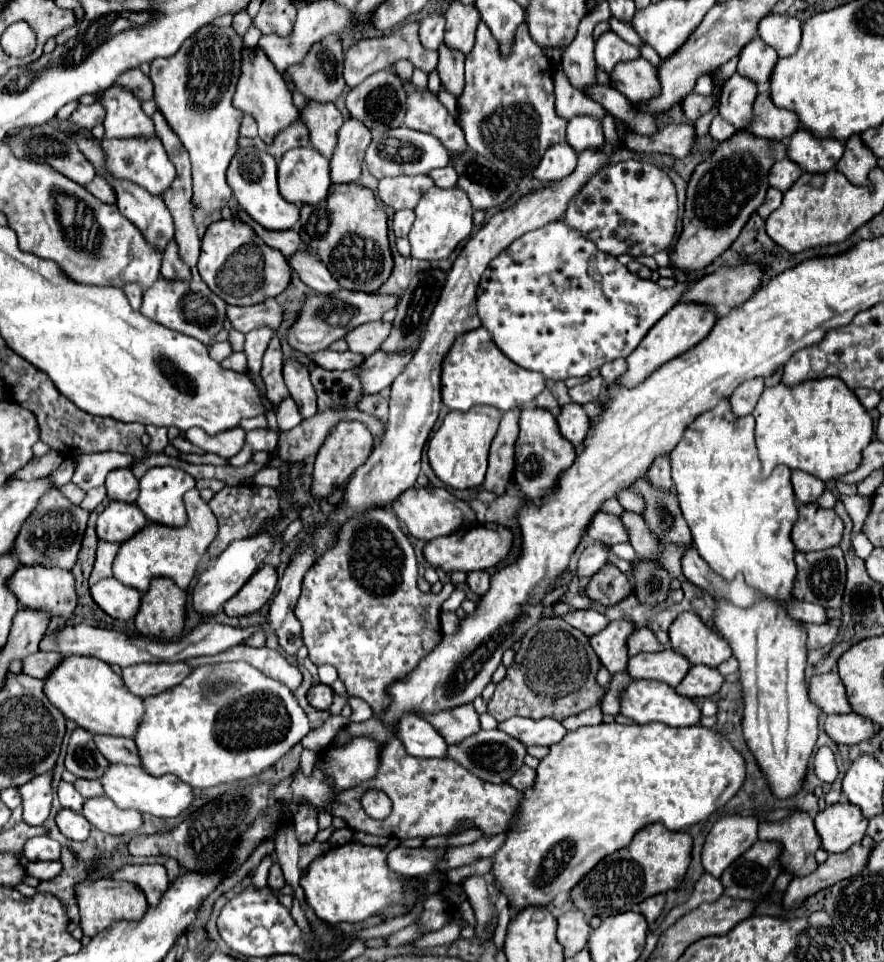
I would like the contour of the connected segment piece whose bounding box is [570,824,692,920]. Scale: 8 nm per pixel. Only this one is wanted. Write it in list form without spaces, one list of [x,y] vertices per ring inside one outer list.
[[[650,824],[640,830],[626,848],[604,858],[596,868],[592,868],[584,880],[572,888],[570,900],[586,918],[598,916],[604,920],[620,912],[638,910],[640,902],[646,898],[664,894],[682,882],[690,866],[690,852],[692,838],[688,832],[670,832],[662,824]]]

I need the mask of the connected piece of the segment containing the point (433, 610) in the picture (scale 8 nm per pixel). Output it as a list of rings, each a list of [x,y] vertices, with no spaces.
[[[388,506],[360,510],[338,528],[336,542],[330,550],[318,556],[314,566],[306,572],[302,580],[302,594],[294,606],[294,614],[302,624],[302,640],[308,648],[310,660],[316,666],[334,666],[346,686],[346,692],[366,700],[376,718],[388,704],[388,684],[406,676],[420,658],[424,658],[440,642],[440,604],[455,589],[452,583],[446,583],[438,594],[422,594],[416,586],[416,570],[414,548],[400,528],[394,512]]]

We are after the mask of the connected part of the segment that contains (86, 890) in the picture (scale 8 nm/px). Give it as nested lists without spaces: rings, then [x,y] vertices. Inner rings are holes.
[[[98,878],[98,880],[82,880],[74,886],[78,910],[80,910],[80,928],[86,936],[96,936],[116,920],[138,920],[148,908],[146,896],[140,886],[130,884],[124,886],[122,882],[114,882],[112,878]]]

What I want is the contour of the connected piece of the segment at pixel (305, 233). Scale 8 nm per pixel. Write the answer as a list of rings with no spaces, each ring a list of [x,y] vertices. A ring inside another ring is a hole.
[[[332,184],[322,202],[300,208],[300,238],[318,254],[342,288],[376,292],[392,272],[386,222],[388,216],[378,206],[370,188],[360,184]]]

